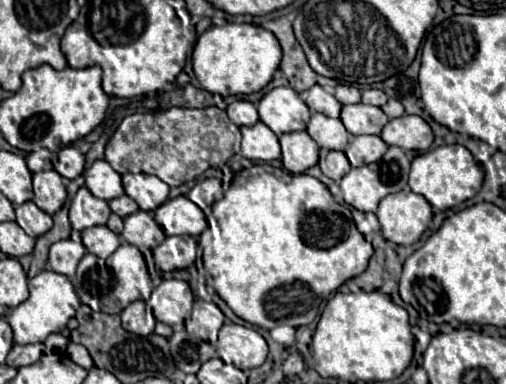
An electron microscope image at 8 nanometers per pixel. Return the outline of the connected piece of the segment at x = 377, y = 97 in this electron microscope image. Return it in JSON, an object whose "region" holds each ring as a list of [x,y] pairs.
{"region":[[[367,89],[367,91],[363,91],[363,99],[361,101],[367,103],[367,105],[383,107],[387,103],[387,95],[383,91],[379,91],[379,89]]]}

